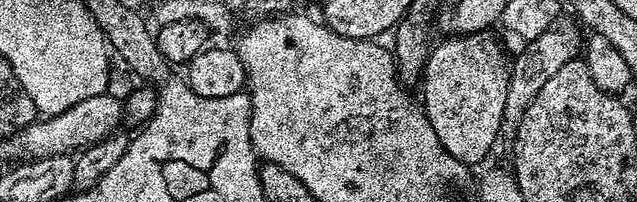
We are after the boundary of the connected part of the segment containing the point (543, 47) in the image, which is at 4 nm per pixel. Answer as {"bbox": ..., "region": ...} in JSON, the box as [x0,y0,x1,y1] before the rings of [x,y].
{"bbox":[501,21,580,140],"region":[[[560,21],[545,33],[541,33],[541,37],[526,40],[522,44],[523,52],[516,59],[510,60],[511,80],[505,97],[505,113],[503,114],[503,129],[501,132],[504,140],[514,140],[515,131],[519,128],[521,117],[525,115],[525,109],[531,104],[533,97],[537,97],[537,93],[541,93],[545,81],[549,81],[549,77],[553,77],[553,73],[557,73],[557,69],[561,69],[561,65],[565,65],[570,59],[574,59],[580,54],[580,28],[574,22],[571,23]]]}

